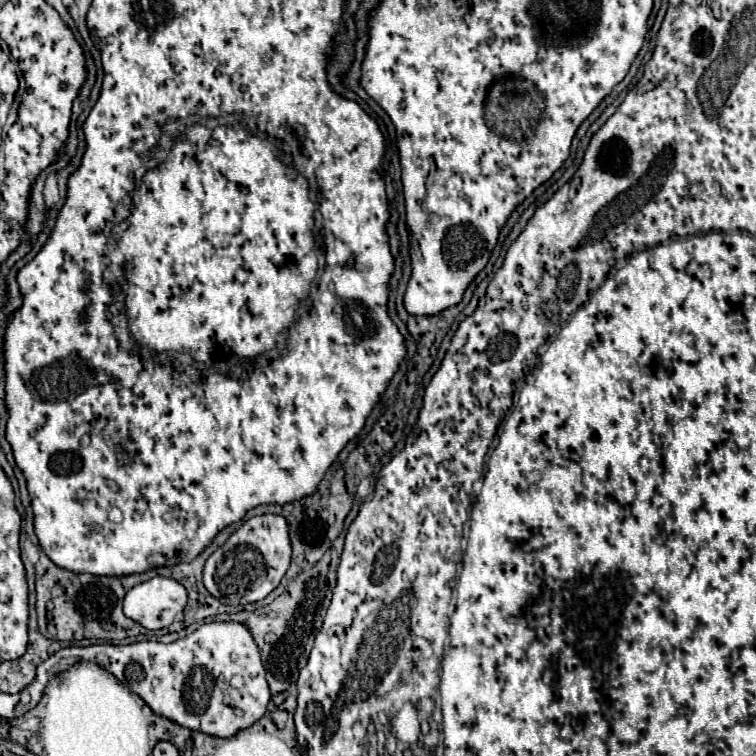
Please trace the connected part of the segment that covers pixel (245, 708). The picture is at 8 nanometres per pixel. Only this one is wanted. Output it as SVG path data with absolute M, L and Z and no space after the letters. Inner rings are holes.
M208 622L202 624L194 634L176 640L172 644L146 640L126 646L112 646L112 644L94 646L94 662L98 662L98 666L102 666L104 670L112 672L124 686L128 686L128 690L138 694L156 714L184 728L198 730L210 736L230 738L232 734L236 734L236 730L244 730L252 726L264 716L266 706L270 702L270 690L260 660L260 650L250 630L240 622ZM232 676L242 676L244 688L232 688L230 684Z

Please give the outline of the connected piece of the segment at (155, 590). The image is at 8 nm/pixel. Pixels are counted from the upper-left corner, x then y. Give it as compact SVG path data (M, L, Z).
M154 576L128 590L124 614L148 630L170 626L186 606L186 588L166 576Z

